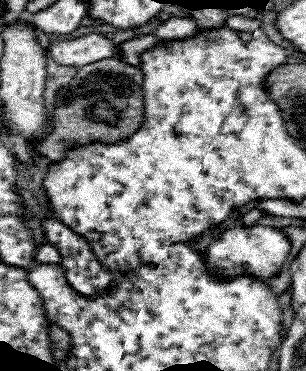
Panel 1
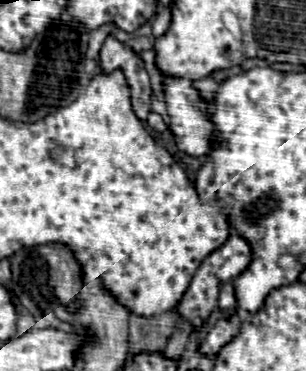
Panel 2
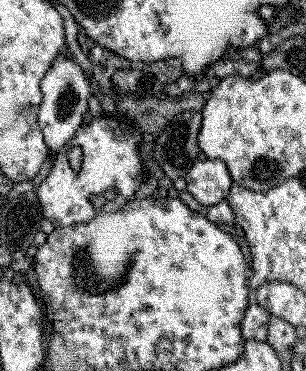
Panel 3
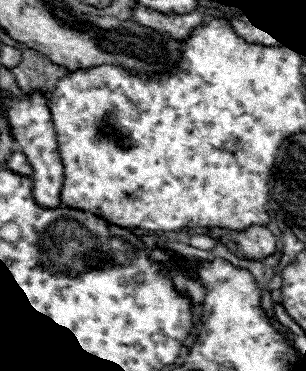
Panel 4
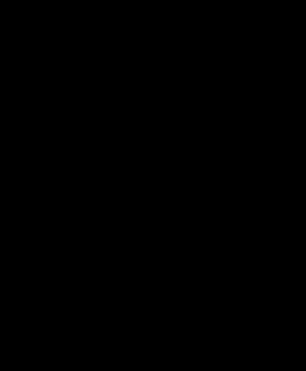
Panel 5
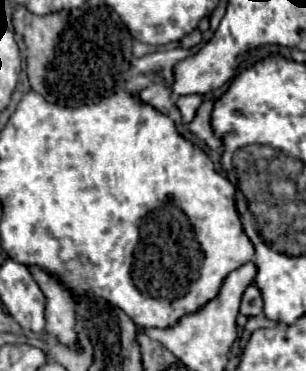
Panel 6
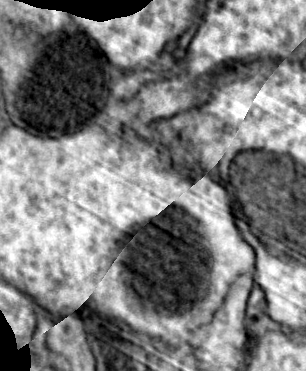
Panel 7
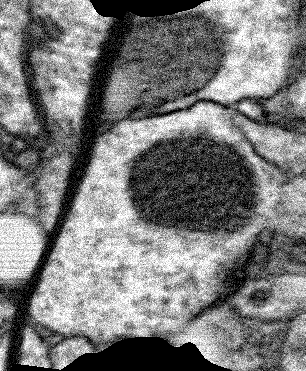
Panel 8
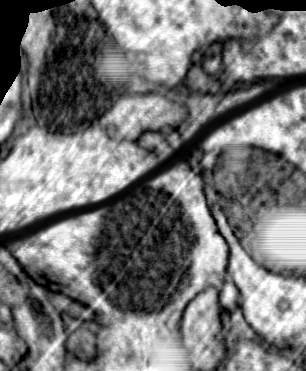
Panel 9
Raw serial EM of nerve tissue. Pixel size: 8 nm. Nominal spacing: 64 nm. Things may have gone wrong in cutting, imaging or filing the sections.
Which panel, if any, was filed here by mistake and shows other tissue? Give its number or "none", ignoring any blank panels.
3

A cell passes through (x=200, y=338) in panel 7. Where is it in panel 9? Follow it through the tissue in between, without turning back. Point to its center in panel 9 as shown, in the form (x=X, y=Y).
(x=202, y=339)

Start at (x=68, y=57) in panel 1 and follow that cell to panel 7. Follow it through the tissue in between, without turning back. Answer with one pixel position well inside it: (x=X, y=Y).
(x=11, y=315)

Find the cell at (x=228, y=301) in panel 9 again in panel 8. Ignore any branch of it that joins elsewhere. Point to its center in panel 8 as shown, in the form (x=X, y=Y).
(x=251, y=108)

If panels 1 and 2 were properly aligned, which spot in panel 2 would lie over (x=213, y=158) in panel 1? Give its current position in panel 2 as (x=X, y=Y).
(x=104, y=169)

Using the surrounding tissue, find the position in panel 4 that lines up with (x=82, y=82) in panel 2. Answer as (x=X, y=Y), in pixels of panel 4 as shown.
(x=277, y=211)

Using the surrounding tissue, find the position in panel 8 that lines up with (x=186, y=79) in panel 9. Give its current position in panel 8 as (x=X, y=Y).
(x=28, y=169)

